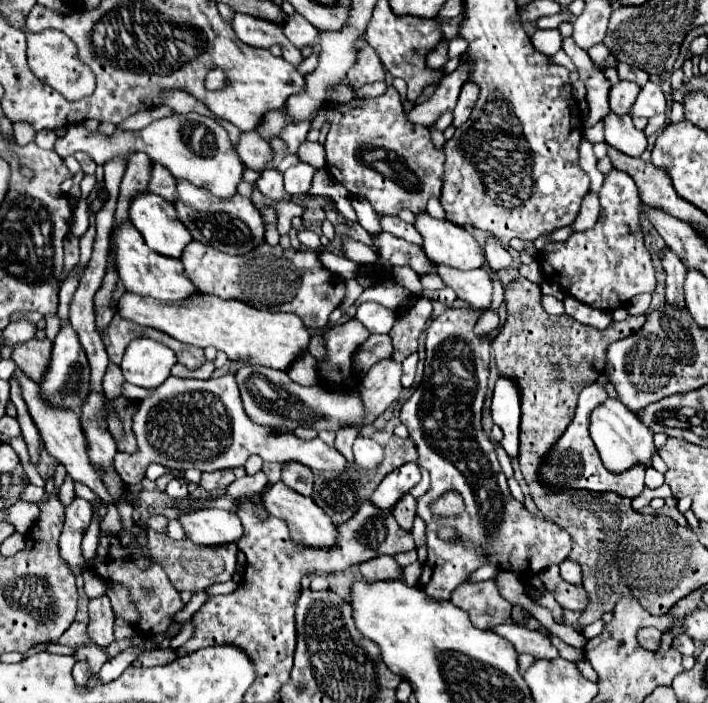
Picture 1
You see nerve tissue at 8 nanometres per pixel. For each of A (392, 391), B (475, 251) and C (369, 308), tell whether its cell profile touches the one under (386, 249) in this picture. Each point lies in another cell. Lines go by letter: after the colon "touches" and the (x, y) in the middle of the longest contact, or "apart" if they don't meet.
A: apart
B: touches (425, 253)
C: apart

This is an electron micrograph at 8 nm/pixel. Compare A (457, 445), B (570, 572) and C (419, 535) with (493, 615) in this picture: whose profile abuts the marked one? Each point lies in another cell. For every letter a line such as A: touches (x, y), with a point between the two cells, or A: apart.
A: touches (455, 588)
B: apart
C: apart

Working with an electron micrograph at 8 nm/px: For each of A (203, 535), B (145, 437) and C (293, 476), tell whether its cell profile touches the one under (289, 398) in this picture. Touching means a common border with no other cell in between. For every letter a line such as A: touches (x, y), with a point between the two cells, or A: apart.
A: apart
B: touches (244, 409)
C: apart

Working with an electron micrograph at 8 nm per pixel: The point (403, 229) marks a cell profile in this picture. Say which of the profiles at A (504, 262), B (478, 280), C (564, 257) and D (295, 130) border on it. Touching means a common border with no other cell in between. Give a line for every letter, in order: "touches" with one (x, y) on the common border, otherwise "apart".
A: apart
B: apart
C: apart
D: apart

